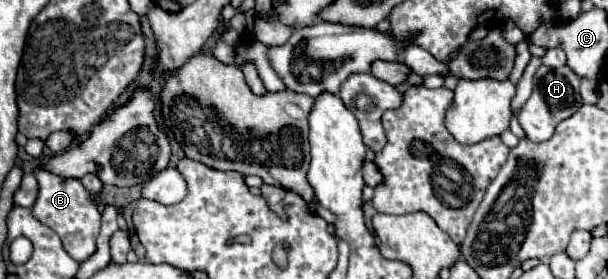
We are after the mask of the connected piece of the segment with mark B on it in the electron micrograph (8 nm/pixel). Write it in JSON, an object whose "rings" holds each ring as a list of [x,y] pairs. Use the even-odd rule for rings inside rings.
{"rings":[[[43,168],[37,170],[35,176],[39,182],[39,196],[35,206],[31,208],[33,216],[61,238],[63,248],[73,260],[87,260],[95,252],[95,238],[101,228],[101,212],[97,210],[97,204],[91,200],[89,192],[77,178],[61,178]]]}

